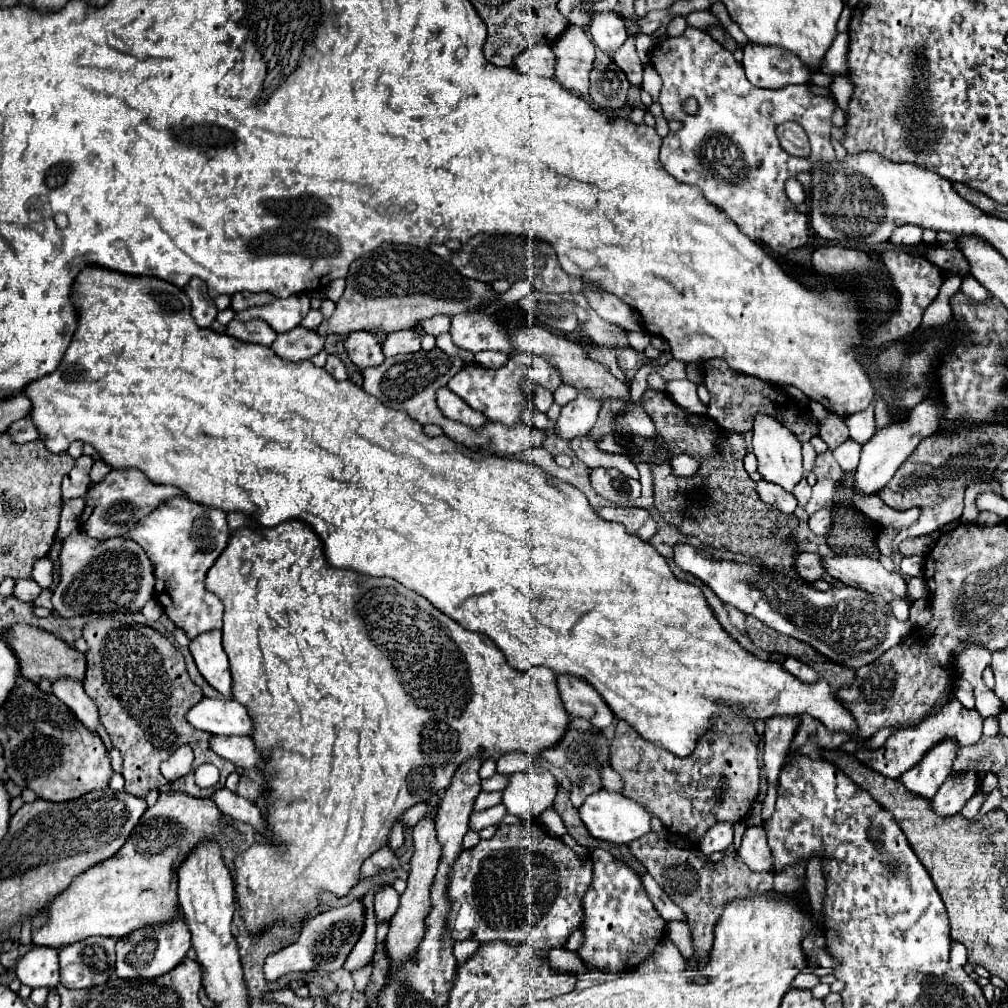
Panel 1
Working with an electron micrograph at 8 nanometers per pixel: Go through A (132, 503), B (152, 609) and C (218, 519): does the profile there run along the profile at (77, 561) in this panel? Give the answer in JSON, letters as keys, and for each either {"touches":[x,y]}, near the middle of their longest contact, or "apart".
{"A":{"touches":[98,538]},"B":{"touches":[145,603]},"C":{"touches":[147,558]}}

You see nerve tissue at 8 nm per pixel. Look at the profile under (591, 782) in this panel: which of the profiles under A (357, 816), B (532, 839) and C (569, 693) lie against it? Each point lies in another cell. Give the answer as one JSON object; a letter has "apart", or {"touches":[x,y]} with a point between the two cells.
{"A":{"touches":[558,740]},"B":"apart","C":{"touches":[587,720]}}

